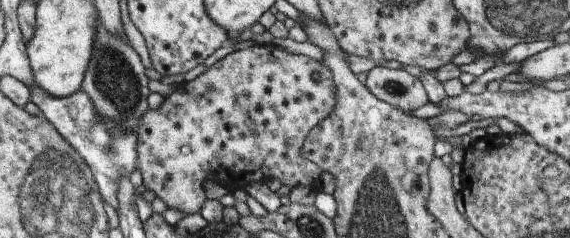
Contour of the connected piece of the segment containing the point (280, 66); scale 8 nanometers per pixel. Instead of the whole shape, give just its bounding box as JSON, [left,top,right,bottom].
[137,43,336,215]

